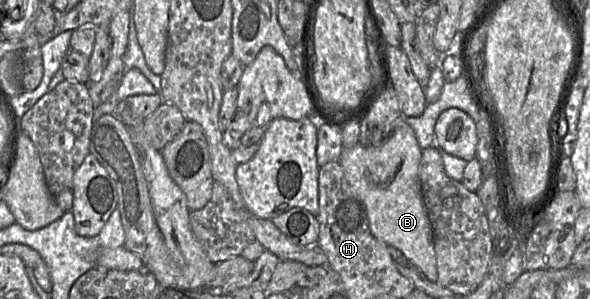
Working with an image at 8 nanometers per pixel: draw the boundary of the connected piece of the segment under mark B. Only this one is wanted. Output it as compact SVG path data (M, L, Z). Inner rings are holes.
M404 118L395 122L387 141L377 147L357 144L344 148L339 164L345 177L364 202L371 234L387 246L400 250L431 282L437 282L438 272L433 232L424 204L419 180L419 163L422 150L415 132Z

